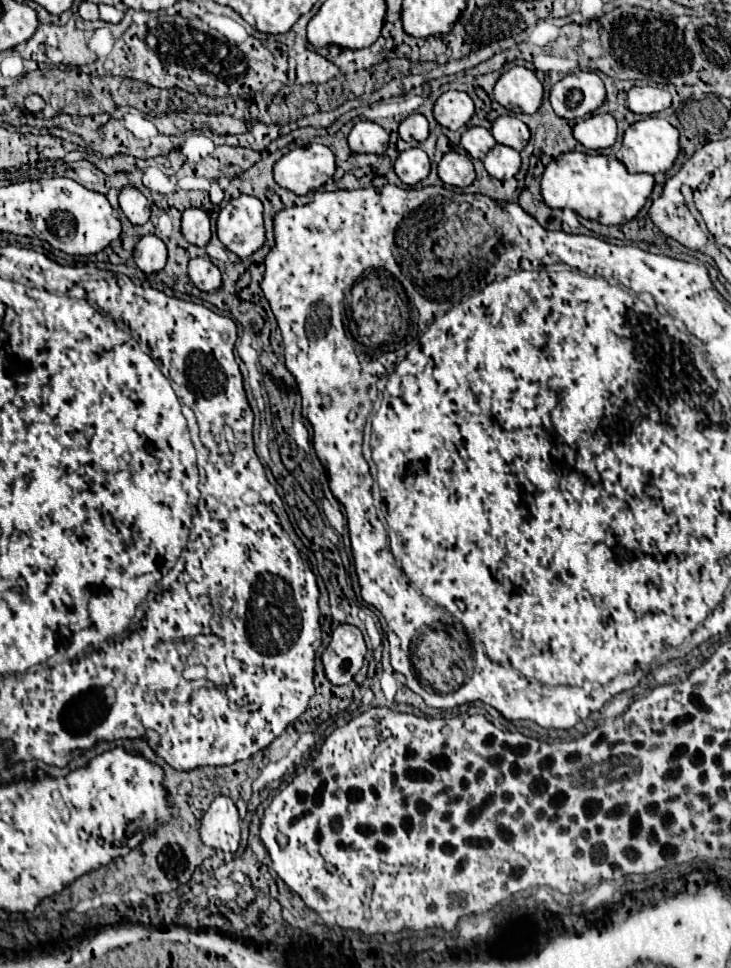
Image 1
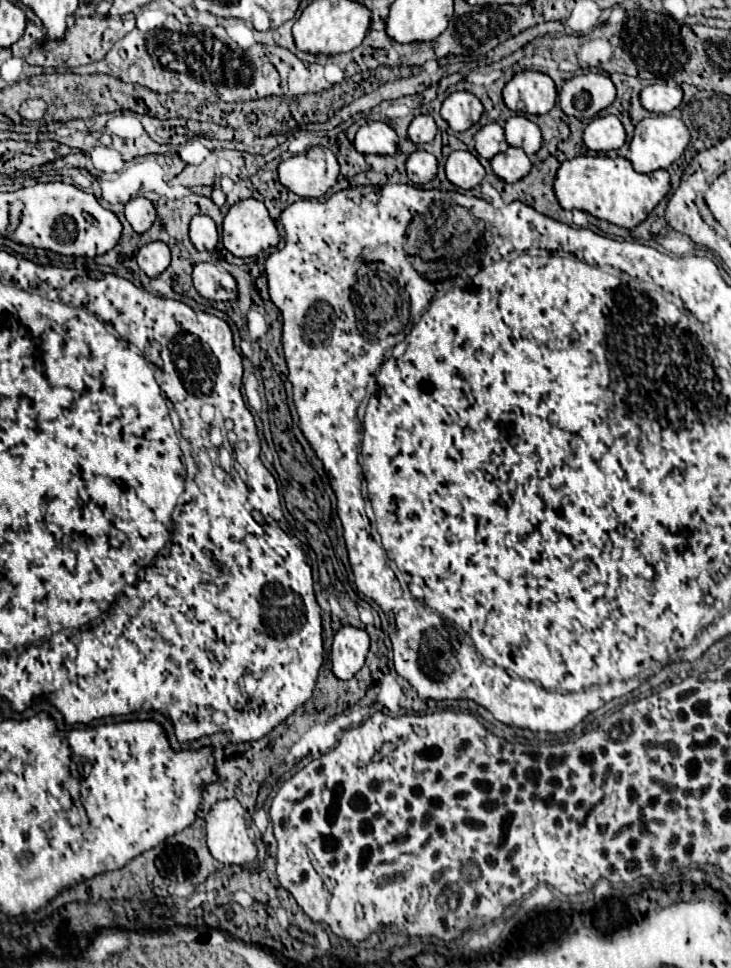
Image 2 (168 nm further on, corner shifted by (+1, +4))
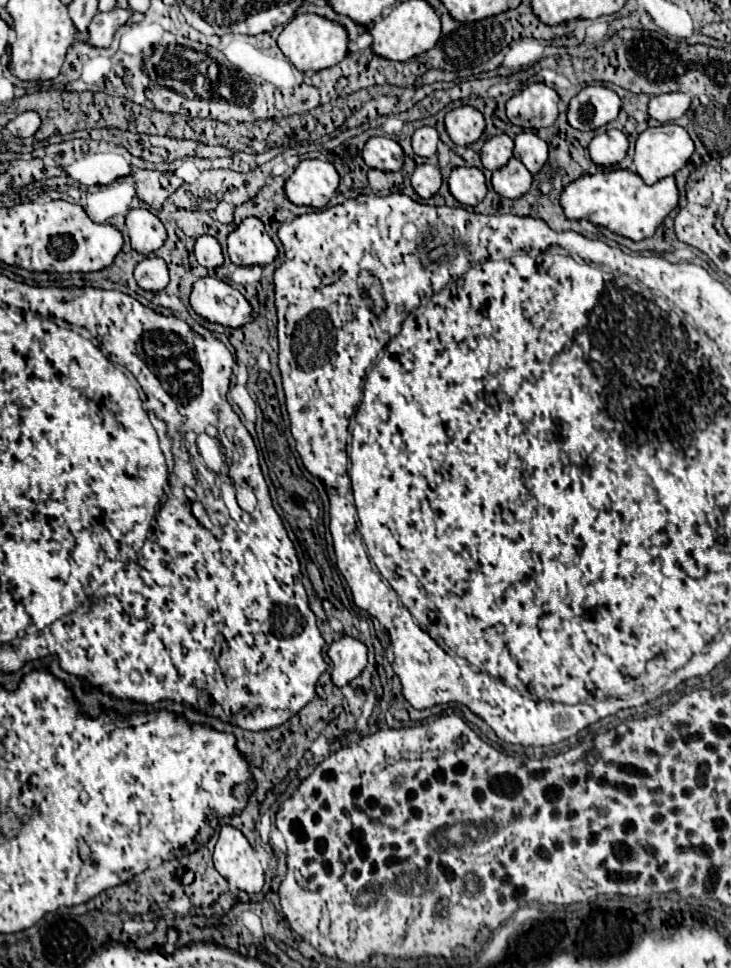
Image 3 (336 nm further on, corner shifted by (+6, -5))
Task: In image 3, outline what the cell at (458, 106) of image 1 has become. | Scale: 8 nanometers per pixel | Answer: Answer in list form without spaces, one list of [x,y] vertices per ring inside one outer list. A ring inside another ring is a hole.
[[[460,106],[450,110],[444,118],[444,126],[452,142],[458,146],[470,146],[482,136],[486,128],[484,116],[472,106]]]

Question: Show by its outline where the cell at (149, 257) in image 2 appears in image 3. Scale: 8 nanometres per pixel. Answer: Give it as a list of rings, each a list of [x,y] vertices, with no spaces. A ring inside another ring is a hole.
[[[148,256],[142,262],[138,262],[134,278],[142,290],[158,292],[168,284],[168,266],[158,256]]]

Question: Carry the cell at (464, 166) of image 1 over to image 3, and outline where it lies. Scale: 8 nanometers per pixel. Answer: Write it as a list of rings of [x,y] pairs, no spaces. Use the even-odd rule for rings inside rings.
[[[454,168],[448,178],[448,188],[464,206],[476,206],[486,196],[486,180],[478,168]]]

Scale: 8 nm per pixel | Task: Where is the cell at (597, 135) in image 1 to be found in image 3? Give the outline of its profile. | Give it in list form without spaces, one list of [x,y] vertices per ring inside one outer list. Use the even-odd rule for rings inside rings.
[[[612,128],[612,130],[596,134],[590,140],[588,152],[590,152],[590,158],[592,158],[594,164],[614,166],[614,164],[618,164],[626,156],[628,140],[626,140],[626,136],[620,130]]]

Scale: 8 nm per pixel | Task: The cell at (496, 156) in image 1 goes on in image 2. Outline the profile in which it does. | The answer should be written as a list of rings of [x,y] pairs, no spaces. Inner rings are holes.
[[[509,147],[505,153],[499,153],[491,159],[491,167],[495,171],[495,175],[499,179],[503,179],[505,183],[515,183],[519,179],[523,179],[531,165],[529,165],[529,157],[525,155],[523,149],[517,147]]]

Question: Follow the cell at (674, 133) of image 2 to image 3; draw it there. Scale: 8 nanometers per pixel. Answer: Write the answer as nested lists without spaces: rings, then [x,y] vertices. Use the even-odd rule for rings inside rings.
[[[660,124],[654,128],[644,130],[638,140],[636,140],[636,152],[634,152],[634,166],[632,170],[646,182],[646,184],[654,184],[660,178],[666,176],[674,176],[674,172],[678,172],[688,158],[694,152],[694,142],[688,136],[688,132],[682,126],[676,124]]]

